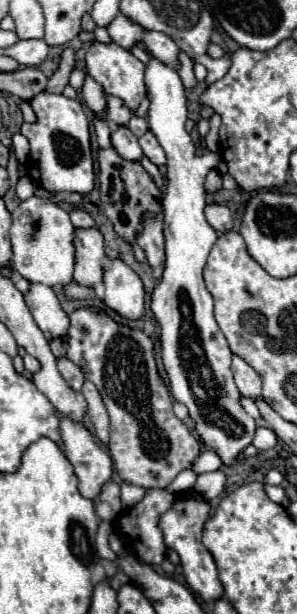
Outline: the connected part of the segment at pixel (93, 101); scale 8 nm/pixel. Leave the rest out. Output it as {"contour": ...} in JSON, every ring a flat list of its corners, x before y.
{"contour":[[89,74,85,76,81,94,83,94,83,100,85,100,87,108,93,112,93,116,105,120,107,118,107,96,105,96,105,90]]}

